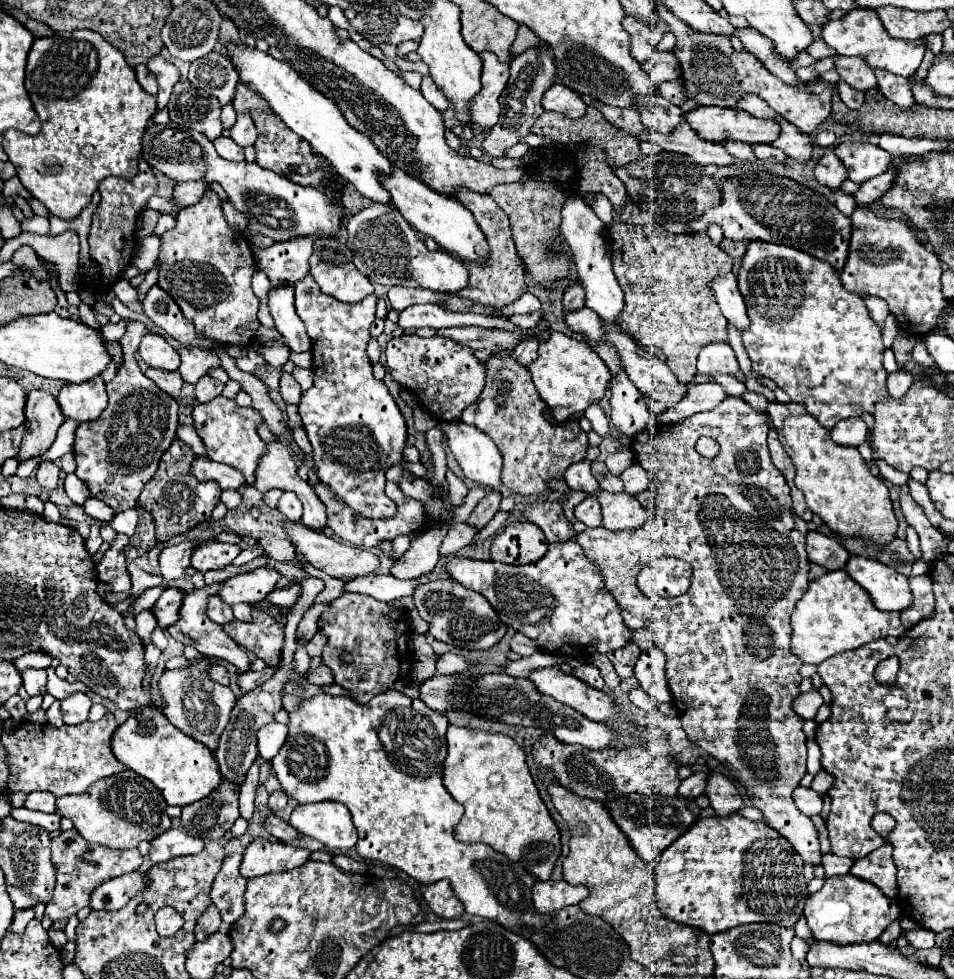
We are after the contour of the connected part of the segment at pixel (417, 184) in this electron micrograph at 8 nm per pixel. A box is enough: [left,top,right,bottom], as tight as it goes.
[380,164,488,262]

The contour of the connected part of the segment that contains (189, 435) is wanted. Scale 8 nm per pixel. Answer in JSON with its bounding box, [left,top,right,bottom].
[178,426,206,456]

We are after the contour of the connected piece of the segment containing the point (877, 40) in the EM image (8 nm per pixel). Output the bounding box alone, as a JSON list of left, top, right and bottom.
[822,8,926,78]

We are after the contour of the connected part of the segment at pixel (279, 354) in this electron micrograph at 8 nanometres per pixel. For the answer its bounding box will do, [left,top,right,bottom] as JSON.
[256,342,290,372]

